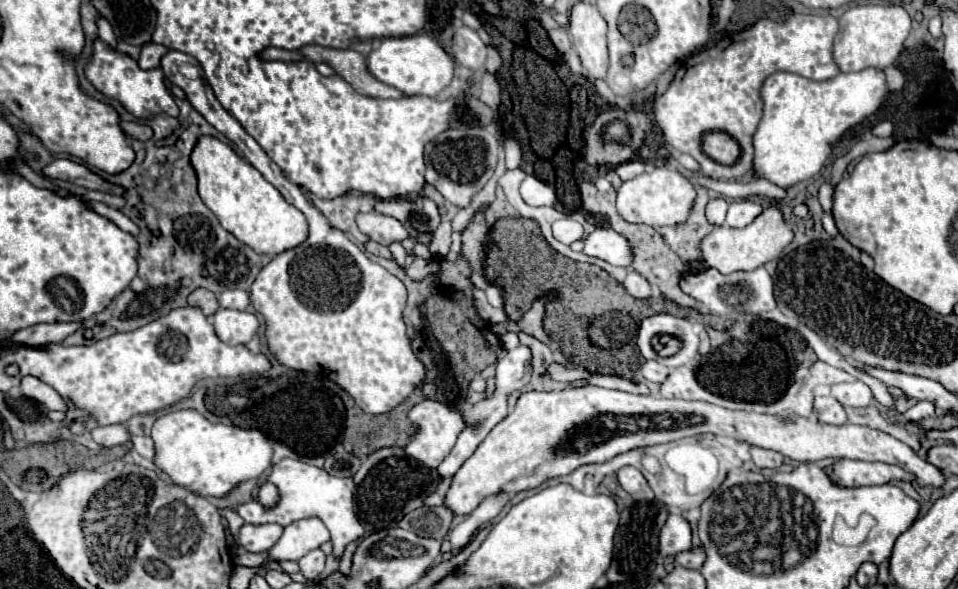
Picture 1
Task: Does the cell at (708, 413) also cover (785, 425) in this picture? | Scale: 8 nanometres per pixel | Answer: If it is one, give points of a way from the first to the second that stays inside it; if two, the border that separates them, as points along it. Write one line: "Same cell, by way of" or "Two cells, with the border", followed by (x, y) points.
Same cell, by way of (747, 418)

